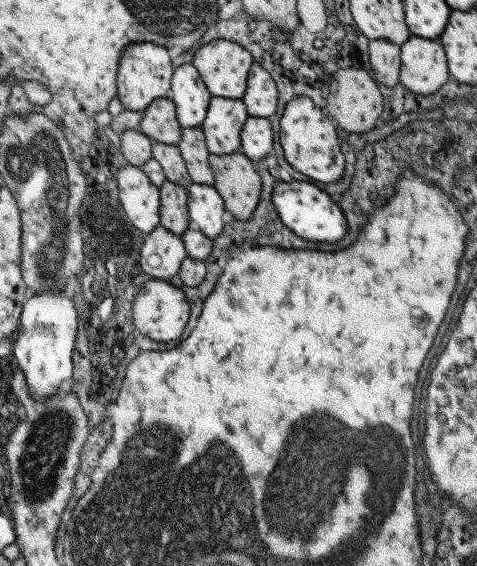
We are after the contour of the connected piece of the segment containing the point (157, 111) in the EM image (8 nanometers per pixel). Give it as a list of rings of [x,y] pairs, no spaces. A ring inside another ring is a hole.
[[[157,98],[157,100],[154,100],[147,106],[147,110],[141,114],[143,115],[143,120],[140,125],[141,133],[146,135],[146,137],[167,145],[176,145],[181,140],[183,128],[177,120],[175,105],[171,98]]]

